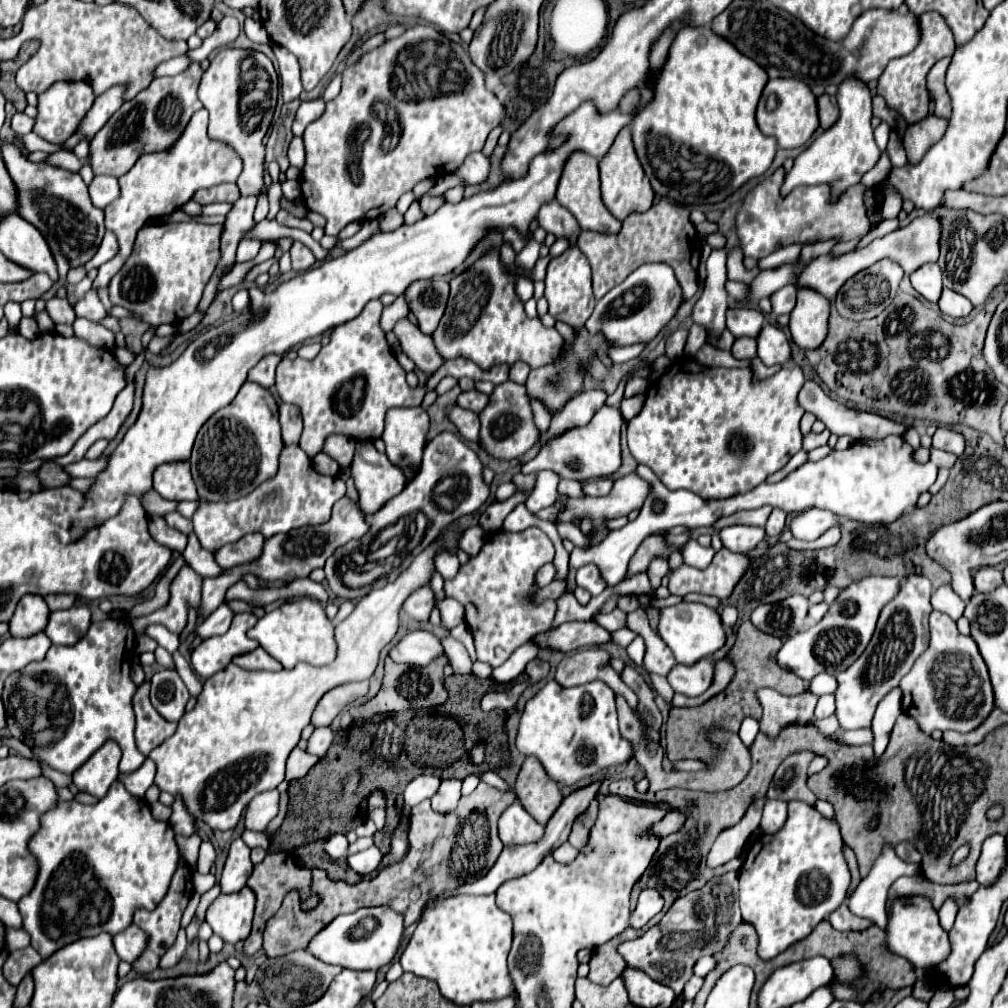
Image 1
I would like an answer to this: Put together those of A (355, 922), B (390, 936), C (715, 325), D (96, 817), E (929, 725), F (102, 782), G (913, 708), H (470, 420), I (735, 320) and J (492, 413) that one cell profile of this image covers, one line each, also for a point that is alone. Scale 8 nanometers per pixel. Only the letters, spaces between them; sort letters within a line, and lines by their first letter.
A B
C
D
E G
F
H
I
J

